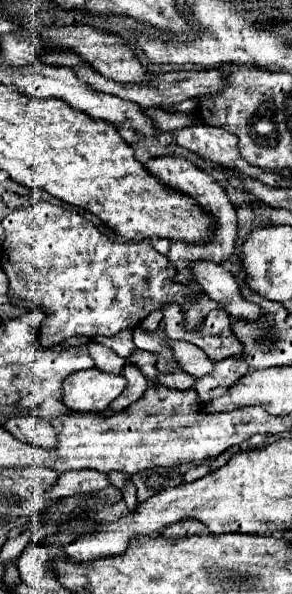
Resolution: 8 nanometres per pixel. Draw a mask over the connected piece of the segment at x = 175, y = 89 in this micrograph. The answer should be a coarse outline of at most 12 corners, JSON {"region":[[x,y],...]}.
{"region":[[66,51],[40,61],[66,65],[94,91],[140,107],[174,105],[224,87],[218,69],[160,73],[116,83]]}

